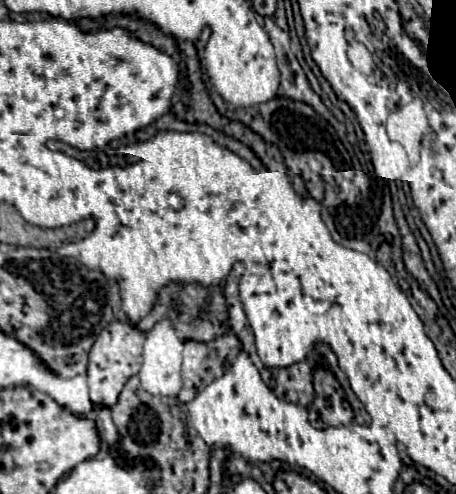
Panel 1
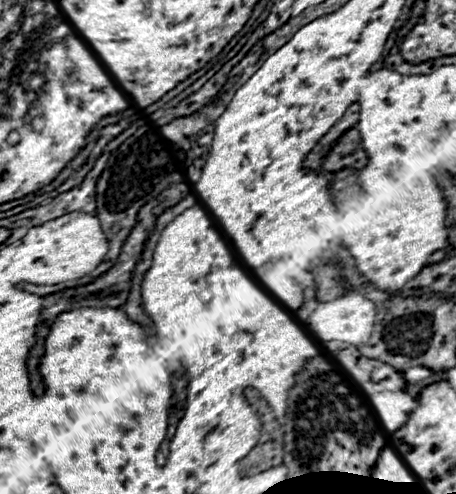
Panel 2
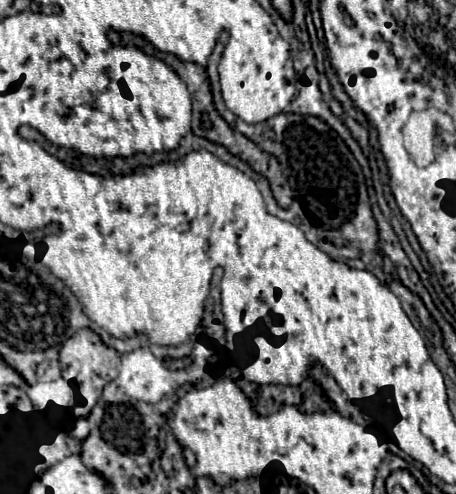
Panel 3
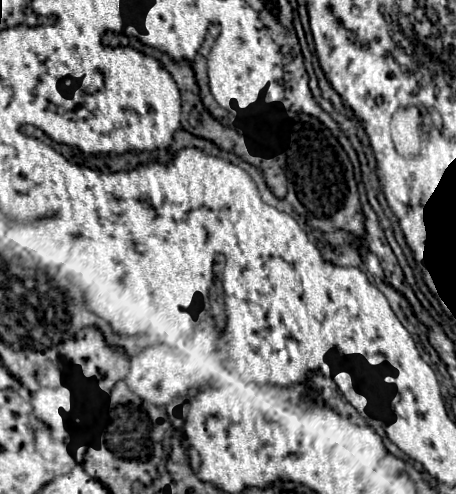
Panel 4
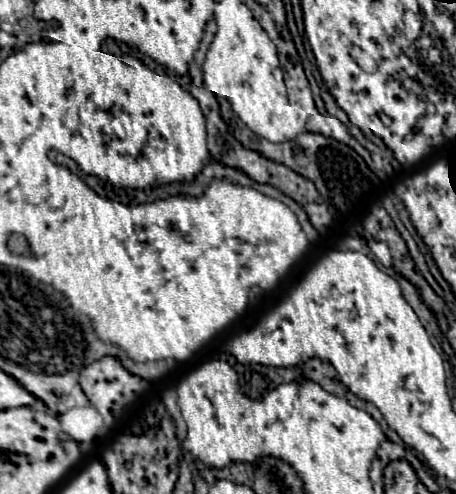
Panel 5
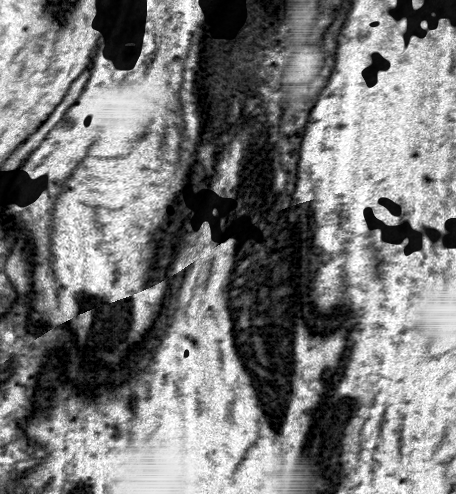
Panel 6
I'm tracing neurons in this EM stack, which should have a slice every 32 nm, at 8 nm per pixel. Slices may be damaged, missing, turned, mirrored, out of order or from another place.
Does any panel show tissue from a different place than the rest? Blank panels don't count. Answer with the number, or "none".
6

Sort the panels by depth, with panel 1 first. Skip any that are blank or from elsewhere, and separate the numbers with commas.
1, 2, 3, 4, 5

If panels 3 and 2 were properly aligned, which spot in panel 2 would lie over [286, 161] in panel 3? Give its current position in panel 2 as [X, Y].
[143, 200]

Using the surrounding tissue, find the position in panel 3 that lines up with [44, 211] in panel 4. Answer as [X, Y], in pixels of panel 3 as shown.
[43, 225]

